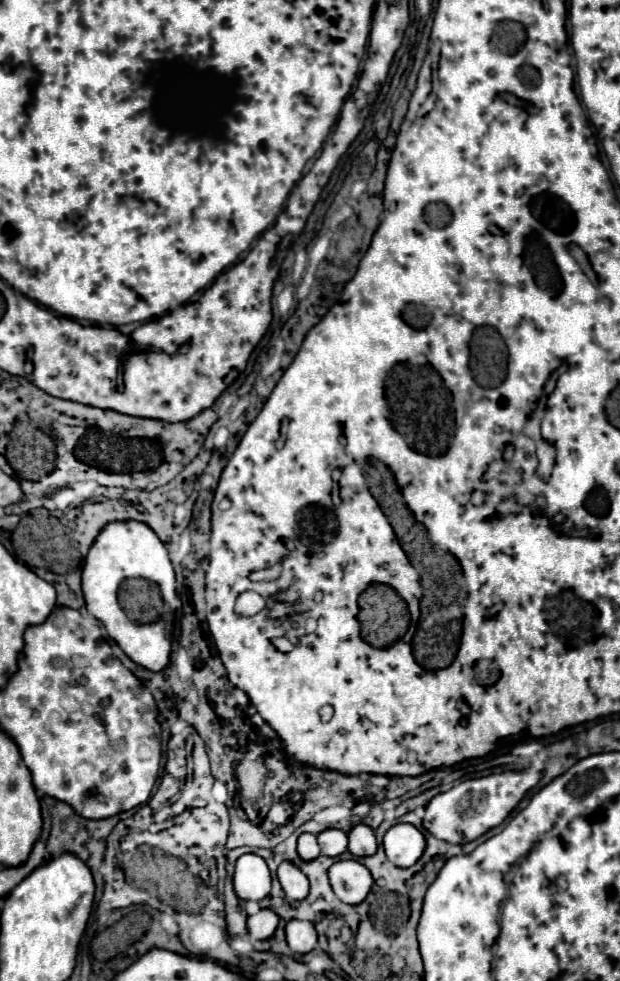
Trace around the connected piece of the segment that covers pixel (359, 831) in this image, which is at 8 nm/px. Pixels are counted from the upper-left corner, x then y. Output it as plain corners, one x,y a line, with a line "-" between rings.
359,824
357,828
353,828
349,834
347,834
347,840
349,840
349,852
357,858
363,858
363,856
371,856
375,854
377,850
377,840
375,840
375,834
371,828
365,828
365,824

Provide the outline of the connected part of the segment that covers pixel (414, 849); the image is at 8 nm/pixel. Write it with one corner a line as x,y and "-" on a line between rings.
395,824
387,830
383,838
383,848
391,864
399,868
409,868
423,854
425,836
411,824

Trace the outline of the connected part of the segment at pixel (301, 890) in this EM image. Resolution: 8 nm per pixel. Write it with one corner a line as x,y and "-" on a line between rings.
283,862
279,866
279,870
277,870
277,876
279,876
281,888
287,894
287,898
303,900
309,894
309,880
307,880
307,876
297,866
293,866
291,862

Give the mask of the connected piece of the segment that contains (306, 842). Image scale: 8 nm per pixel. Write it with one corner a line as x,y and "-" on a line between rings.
301,834
299,842
297,842
297,852
299,852
299,858
305,860
305,862
315,860
321,854
319,844
317,844
317,836
313,836
313,834

